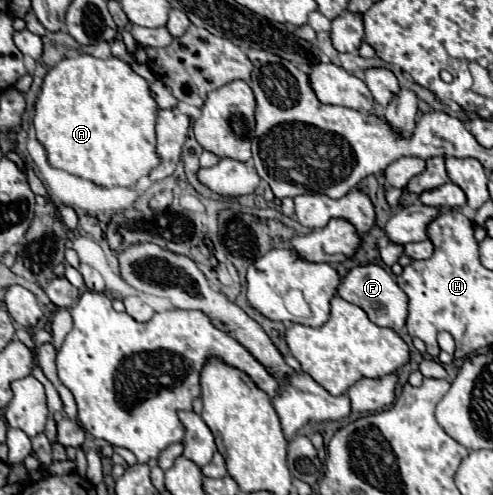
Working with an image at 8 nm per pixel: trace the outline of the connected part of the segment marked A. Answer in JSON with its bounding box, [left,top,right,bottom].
[34,54,160,188]

